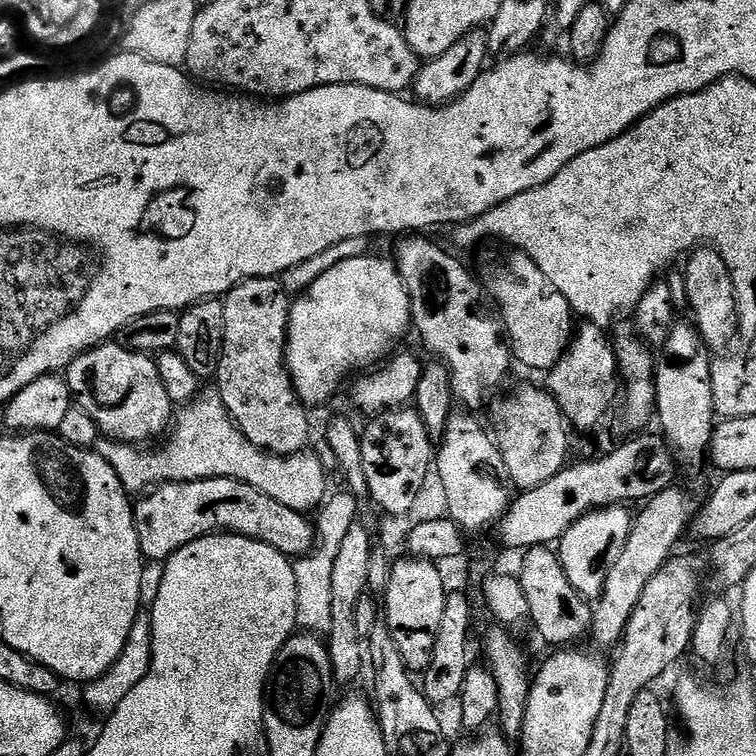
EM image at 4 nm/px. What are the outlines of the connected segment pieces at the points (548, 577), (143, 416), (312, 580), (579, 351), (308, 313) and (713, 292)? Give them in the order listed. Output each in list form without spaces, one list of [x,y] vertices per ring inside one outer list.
[[[541,546],[527,549],[523,553],[524,561],[520,564],[518,579],[522,594],[526,594],[528,620],[536,627],[536,632],[552,646],[572,646],[589,635],[592,627],[593,605],[583,600],[570,586],[566,570],[560,565],[560,557],[551,547]]]
[[[105,342],[83,352],[66,369],[66,381],[75,407],[93,419],[101,437],[144,446],[147,440],[159,441],[174,420],[174,402],[166,394],[158,368],[153,357],[131,352],[115,342]]]
[[[347,490],[334,495],[314,518],[317,532],[317,545],[305,557],[299,557],[293,563],[295,589],[298,590],[298,610],[296,623],[305,633],[326,634],[330,630],[332,589],[331,575],[334,559],[338,556],[342,541],[350,532],[350,526],[357,523],[359,517],[358,501]]]
[[[581,323],[575,329],[560,361],[547,369],[547,391],[552,393],[564,419],[573,429],[581,428],[582,431],[588,432],[591,428],[598,427],[607,418],[612,403],[615,400],[617,403],[618,393],[622,388],[618,379],[618,352],[615,347],[608,345],[608,335],[609,333],[597,324]]]
[[[371,254],[364,257],[352,257],[348,261],[340,262],[338,265],[331,267],[330,270],[322,274],[308,289],[300,293],[300,295],[297,295],[295,299],[291,301],[285,361],[287,363],[288,373],[292,378],[292,386],[296,389],[301,403],[305,406],[327,405],[329,401],[332,400],[330,399],[331,396],[339,390],[340,383],[342,383],[351,372],[357,371],[356,373],[359,373],[361,370],[368,370],[373,366],[379,365],[381,361],[389,355],[387,352],[390,351],[407,332],[410,332],[412,328],[412,299],[408,296],[404,280],[391,259],[379,260],[377,256],[376,254]]]
[[[701,246],[687,257],[688,265],[683,265],[688,293],[691,319],[700,331],[704,343],[713,353],[720,354],[723,348],[737,343],[740,334],[740,315],[736,305],[736,291],[730,270],[722,254],[711,246]]]

